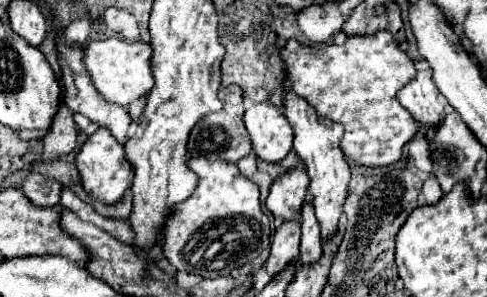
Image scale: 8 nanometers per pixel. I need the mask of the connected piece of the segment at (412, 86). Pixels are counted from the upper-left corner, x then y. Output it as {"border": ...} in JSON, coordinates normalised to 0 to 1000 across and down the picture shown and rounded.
{"border":[[[883,232],[858,239],[821,306],[817,340],[846,380],[850,401],[862,401],[879,428],[895,428],[899,407],[916,387],[920,340],[903,320],[899,293],[887,279]]]}

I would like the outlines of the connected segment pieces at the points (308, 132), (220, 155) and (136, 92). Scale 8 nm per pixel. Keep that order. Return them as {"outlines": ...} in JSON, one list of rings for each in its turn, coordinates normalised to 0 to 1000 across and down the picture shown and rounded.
{"outlines":[[[[600,306],[587,313],[583,387],[604,434],[604,508],[612,515],[612,529],[624,549],[628,582],[637,596],[632,643],[637,643],[637,657],[645,657],[641,690],[649,704],[649,737],[657,751],[661,811],[669,811],[674,798],[686,798],[686,785],[694,778],[698,724],[706,717],[706,677],[715,657],[715,609],[719,609],[719,562],[706,535],[706,515],[694,495],[698,461],[702,461],[702,421],[653,394],[649,374],[620,327],[604,320]]],[[[468,286],[456,293],[448,313],[452,340],[460,347],[460,360],[444,380],[431,380],[423,394],[415,394],[394,448],[390,448],[390,475],[386,475],[386,515],[390,529],[423,529],[423,535],[456,535],[468,549],[485,549],[489,535],[497,535],[501,522],[509,522],[517,508],[509,448],[501,434],[501,347],[497,347],[497,300],[489,286]]],[[[226,125],[209,138],[185,138],[181,152],[168,152],[168,172],[172,172],[177,246],[214,340],[259,360],[263,347],[279,340],[287,320],[312,300],[316,266],[308,246],[308,192],[312,192],[308,145],[292,145],[292,138],[259,145],[238,125]]]]}

